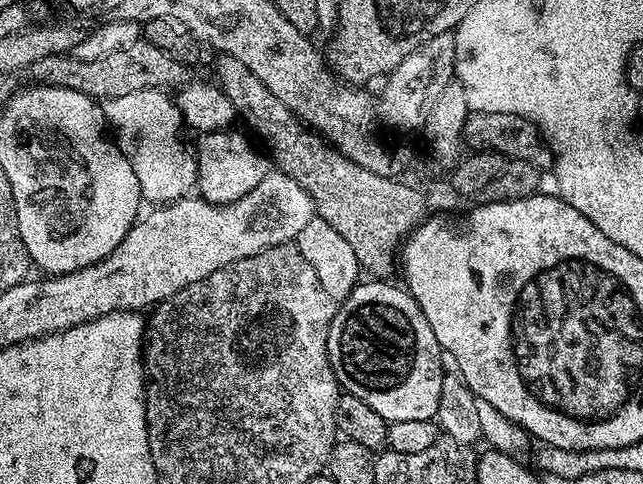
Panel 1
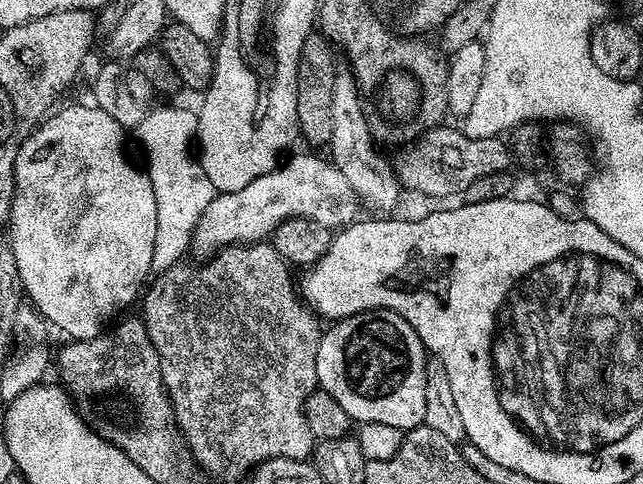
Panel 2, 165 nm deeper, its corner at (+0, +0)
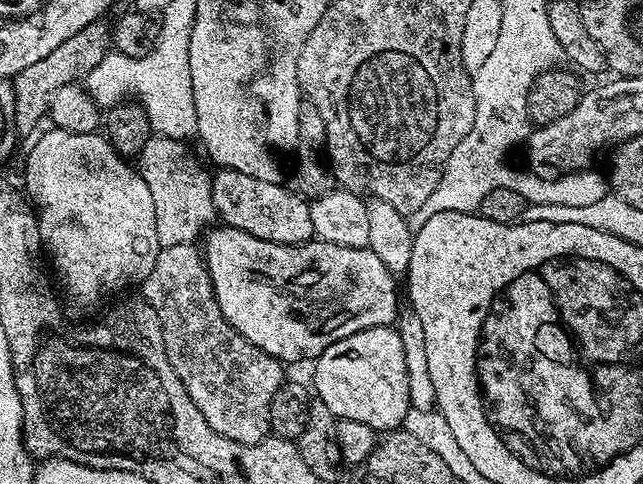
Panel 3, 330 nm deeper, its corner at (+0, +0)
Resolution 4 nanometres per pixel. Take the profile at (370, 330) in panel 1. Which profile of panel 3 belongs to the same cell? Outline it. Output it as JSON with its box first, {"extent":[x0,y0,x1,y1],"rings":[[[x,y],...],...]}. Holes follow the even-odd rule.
{"extent":[314,326,410,430],"rings":[[[377,326],[363,328],[360,332],[350,334],[341,340],[335,340],[314,361],[316,367],[315,395],[332,413],[341,420],[366,422],[366,426],[377,430],[396,430],[401,427],[406,418],[410,402],[410,382],[406,382],[406,354],[402,351],[402,338],[398,338],[395,327]]]}

